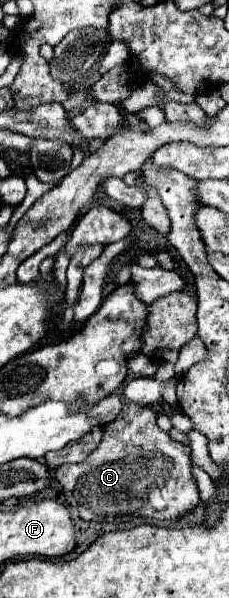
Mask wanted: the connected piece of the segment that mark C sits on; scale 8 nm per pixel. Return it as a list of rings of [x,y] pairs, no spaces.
[[[126,403],[120,417],[104,427],[104,437],[98,449],[92,451],[86,461],[74,465],[60,465],[54,475],[68,503],[78,509],[78,515],[84,521],[108,521],[126,515],[148,517],[154,521],[178,521],[200,505],[198,485],[192,475],[190,447],[172,441],[164,431],[160,431],[156,425],[156,413],[150,407],[134,403]]]

